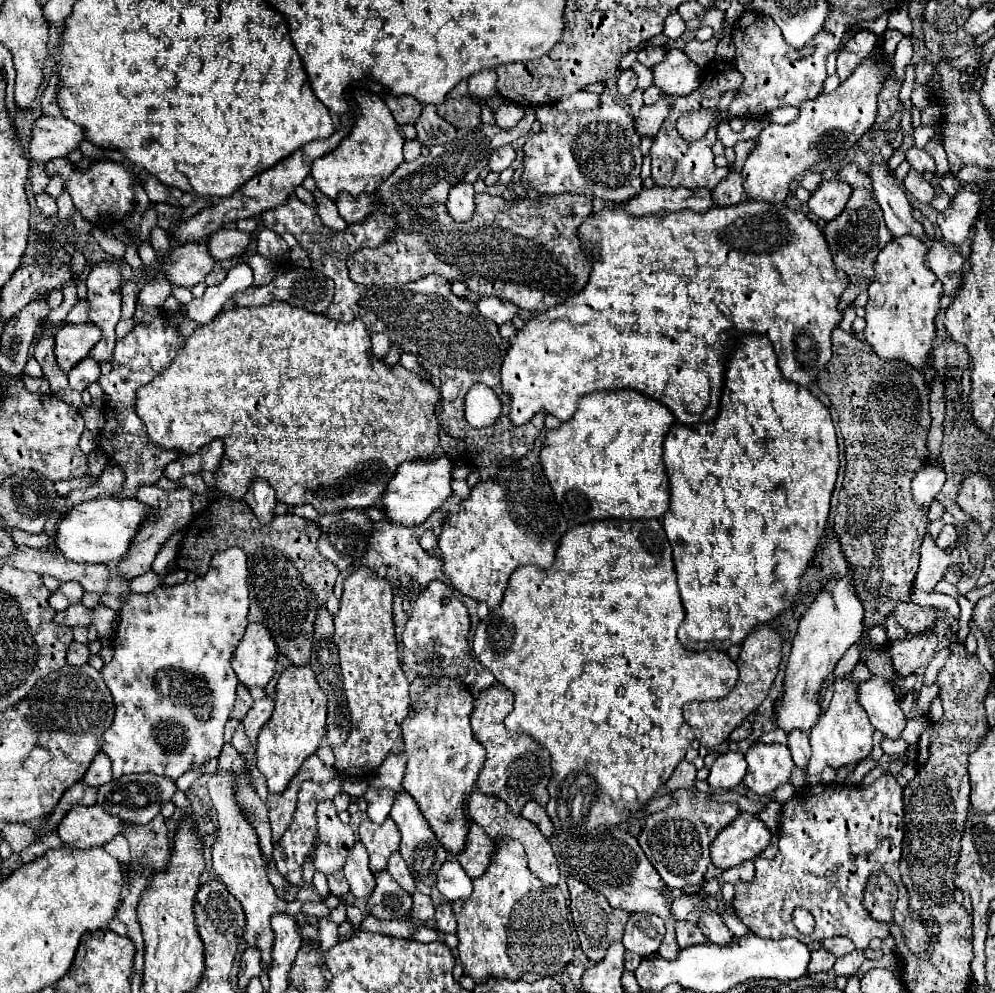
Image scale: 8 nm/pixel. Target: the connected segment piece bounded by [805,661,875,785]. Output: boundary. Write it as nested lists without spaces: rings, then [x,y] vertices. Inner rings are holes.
[[[857,663],[855,669],[841,677],[841,679],[835,679],[833,683],[833,699],[829,703],[829,709],[825,715],[819,717],[817,725],[809,731],[809,739],[811,739],[811,759],[805,767],[805,773],[807,773],[807,783],[811,785],[817,785],[821,781],[821,771],[823,767],[833,767],[833,769],[839,769],[839,767],[845,767],[845,765],[853,765],[853,763],[861,763],[863,759],[867,759],[871,755],[871,749],[873,749],[873,733],[875,729],[871,729],[871,723],[867,721],[867,713],[863,713],[859,701],[857,701],[857,689],[859,689],[859,683],[865,681],[867,677],[871,677],[871,671],[865,663]]]

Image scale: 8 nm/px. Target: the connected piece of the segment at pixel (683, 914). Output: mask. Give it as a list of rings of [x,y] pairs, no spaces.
[[[683,896],[675,898],[671,905],[671,912],[677,921],[684,921],[690,912],[699,904],[699,897]]]

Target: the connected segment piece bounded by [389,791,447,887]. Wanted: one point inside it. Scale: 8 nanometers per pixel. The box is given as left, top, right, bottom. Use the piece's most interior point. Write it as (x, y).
(424, 855)

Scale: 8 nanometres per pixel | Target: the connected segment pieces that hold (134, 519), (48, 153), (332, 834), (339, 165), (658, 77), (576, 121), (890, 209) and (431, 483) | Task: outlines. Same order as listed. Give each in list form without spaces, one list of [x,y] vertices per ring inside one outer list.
[[[99,497],[71,507],[57,525],[57,547],[75,563],[109,563],[121,561],[129,553],[129,545],[143,525],[143,517],[151,517],[139,499],[131,497]]]
[[[39,117],[33,123],[29,153],[37,163],[47,163],[57,157],[67,157],[79,149],[83,129],[65,117]]]
[[[331,801],[319,803],[317,807],[317,831],[319,845],[313,857],[315,871],[321,871],[323,875],[341,871],[355,845],[355,835],[349,825],[343,825],[339,821]]]
[[[363,91],[357,95],[357,103],[359,117],[349,135],[331,153],[315,159],[315,165],[311,167],[311,175],[317,183],[317,189],[329,199],[337,199],[341,191],[353,197],[361,193],[373,195],[377,187],[403,163],[403,129],[393,119],[383,99],[371,91]]]
[[[669,49],[667,57],[653,67],[655,85],[663,94],[689,95],[703,79],[703,69],[693,63],[681,49]]]
[[[603,93],[601,103],[597,109],[589,111],[571,111],[561,113],[555,105],[541,105],[537,107],[537,121],[543,125],[541,133],[531,135],[523,145],[523,175],[519,185],[523,189],[535,189],[541,195],[547,193],[579,193],[585,197],[599,197],[603,201],[627,201],[641,191],[641,163],[643,155],[639,151],[641,137],[633,127],[633,115],[629,103],[621,95]]]
[[[873,165],[871,181],[873,181],[873,195],[883,209],[887,229],[893,233],[893,237],[913,235],[925,241],[927,233],[923,225],[913,217],[913,207],[905,191],[895,185],[889,171],[883,171],[883,165]]]
[[[441,453],[437,459],[415,459],[399,465],[395,477],[389,481],[387,491],[383,495],[383,509],[387,517],[401,525],[419,525],[423,523],[435,509],[439,509],[445,499],[453,493],[453,461],[449,455]]]

